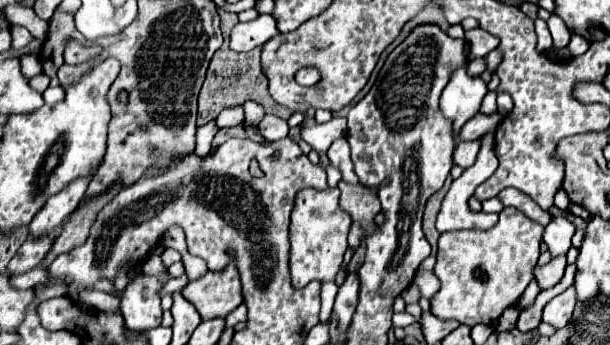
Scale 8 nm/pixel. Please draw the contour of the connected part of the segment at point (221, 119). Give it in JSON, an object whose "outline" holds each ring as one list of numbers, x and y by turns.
{"outline":[[243,106,225,108,216,118,216,124,219,128,234,127,243,123,244,123]]}

